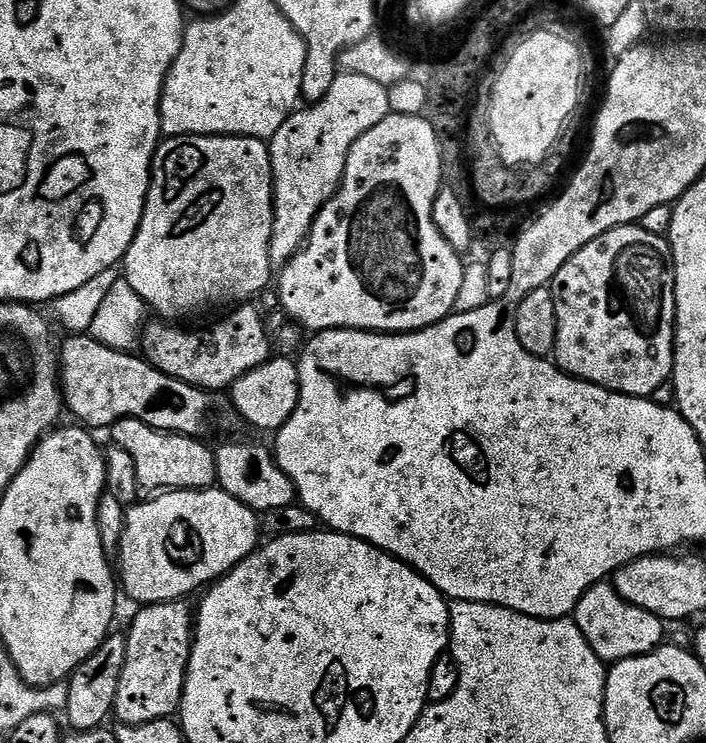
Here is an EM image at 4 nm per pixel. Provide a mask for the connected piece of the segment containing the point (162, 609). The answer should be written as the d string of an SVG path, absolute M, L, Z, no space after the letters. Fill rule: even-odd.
M168 600L165 604L145 604L139 609L140 613L132 620L132 625L126 631L126 666L122 666L122 678L118 682L118 694L114 716L121 724L145 724L155 720L166 720L177 715L180 699L184 697L184 679L188 677L188 663L192 653L192 637L194 635L194 612L187 608L184 600Z

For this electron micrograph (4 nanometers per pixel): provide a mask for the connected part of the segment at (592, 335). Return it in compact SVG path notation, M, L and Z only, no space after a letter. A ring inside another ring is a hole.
M624 224L621 228L610 230L594 242L586 242L558 274L550 277L550 287L554 298L554 310L558 314L558 338L554 363L556 367L577 380L589 380L592 384L602 386L611 392L621 392L627 396L642 396L645 398L655 397L656 391L663 384L667 385L672 379L672 368L676 365L676 270L672 267L672 246L667 239L658 234L650 234L650 230L639 227L636 224Z

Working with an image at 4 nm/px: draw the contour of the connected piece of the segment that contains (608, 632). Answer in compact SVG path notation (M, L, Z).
M601 582L588 588L578 602L574 619L578 630L582 630L590 650L594 650L594 654L598 654L598 658L605 662L644 656L665 643L665 621L626 602L611 582Z

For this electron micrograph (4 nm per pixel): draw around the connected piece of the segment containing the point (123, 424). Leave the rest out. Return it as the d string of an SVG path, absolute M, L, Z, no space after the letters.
M120 420L110 429L112 444L130 450L134 467L138 469L138 482L148 494L165 490L199 490L211 488L217 483L216 454L207 448L203 439L194 436L178 436L171 432L158 432L140 420Z

